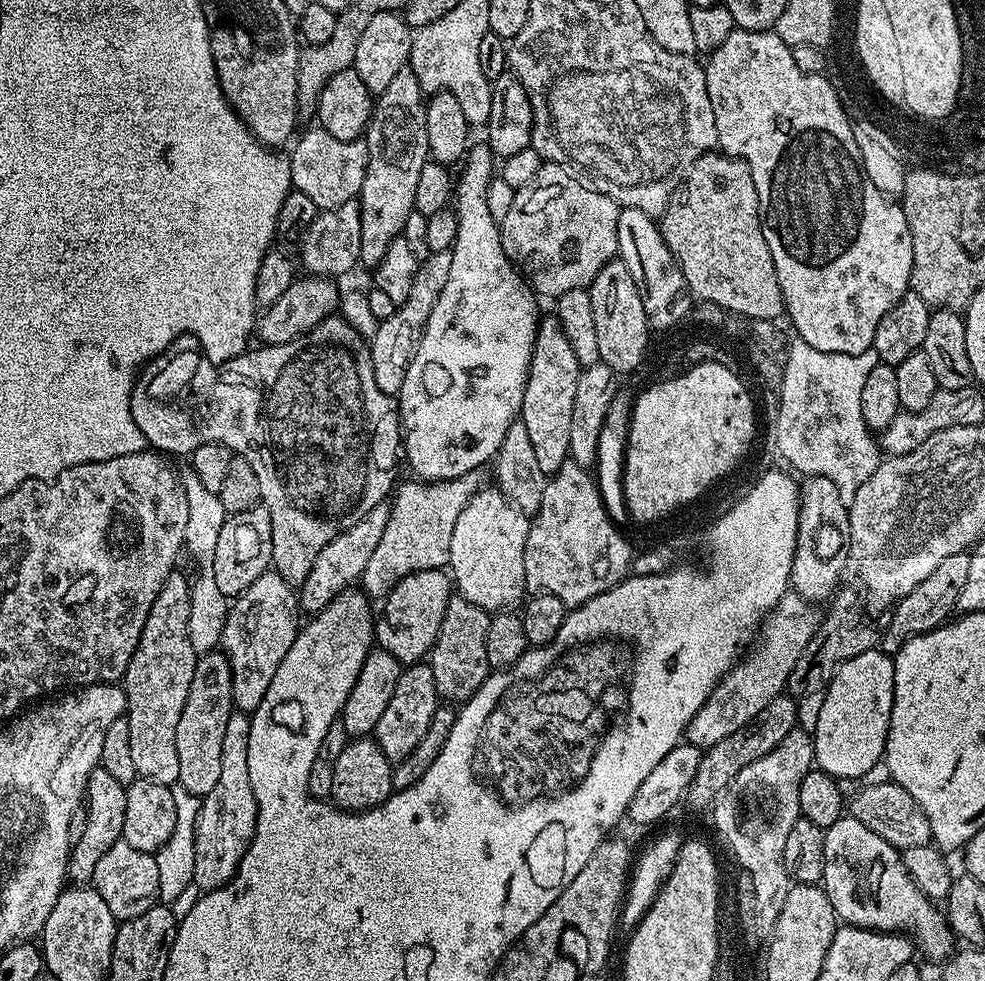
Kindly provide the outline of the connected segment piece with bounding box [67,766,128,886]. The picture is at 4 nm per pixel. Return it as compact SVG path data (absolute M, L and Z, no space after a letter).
M96 767L88 775L86 789L86 827L82 838L74 842L68 849L68 874L67 879L76 886L91 885L94 878L94 866L98 866L102 854L114 846L124 835L126 822L126 794L127 787L122 782L117 782L106 769Z

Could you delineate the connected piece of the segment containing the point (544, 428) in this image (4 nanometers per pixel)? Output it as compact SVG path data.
M548 314L545 320L543 317L536 329L536 341L518 419L526 422L526 431L530 433L538 467L545 474L557 472L569 459L570 417L573 415L574 394L577 393L580 371L574 346L570 346L570 338L566 338L560 329L558 317L554 314Z

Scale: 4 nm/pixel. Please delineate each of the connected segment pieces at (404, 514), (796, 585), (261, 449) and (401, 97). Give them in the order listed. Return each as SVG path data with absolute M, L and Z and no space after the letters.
M489 465L475 467L454 479L421 481L411 478L393 491L385 533L366 564L360 579L360 588L371 601L385 601L397 584L396 568L410 568L414 574L437 571L447 567L450 558L450 540L454 525L466 503L494 478Z
M821 476L805 477L799 490L798 534L790 584L804 600L818 604L818 601L827 601L835 593L844 561L848 562L850 558L848 504L834 482Z
M333 314L328 316L318 326L314 326L305 336L299 336L294 338L290 342L285 344L270 344L263 349L264 357L260 360L260 365L253 370L249 376L241 378L237 384L227 384L223 380L221 373L208 372L208 380L200 380L200 388L196 388L196 400L208 400L208 412L196 412L196 424L204 424L204 428L200 428L200 432L204 432L204 436L208 436L208 442L218 442L219 444L225 444L228 448L231 448L233 453L242 458L246 458L246 462L250 462L250 466L254 466L254 474L258 474L258 490L260 491L260 499L262 506L266 510L270 510L270 530L272 531L272 563L271 567L277 572L280 577L283 578L288 584L293 586L299 586L304 583L306 574L310 574L310 566L314 566L314 558L318 558L318 554L322 550L322 546L326 546L330 542L334 542L334 538L338 538L340 532L350 530L350 526L354 526L354 522L364 520L366 514L370 514L370 510L374 510L374 506L385 503L386 497L393 491L394 481L392 482L392 476L388 471L395 466L396 460L392 456L372 456L372 443L376 440L376 435L383 430L388 424L388 419L391 418L392 412L394 416L394 404L393 401L382 390L378 390L378 382L374 382L374 362L370 362L370 350L368 349L369 341L360 336L357 330L354 330L350 324L343 319L340 314Z
M411 67L398 70L398 74L386 86L384 92L375 97L372 117L366 133L368 161L366 178L358 197L362 214L362 234L360 235L360 264L374 270L382 262L390 242L401 236L406 226L406 218L414 211L414 189L418 187L418 177L422 175L424 161L429 159L428 135L426 134L426 96L420 91L418 78Z

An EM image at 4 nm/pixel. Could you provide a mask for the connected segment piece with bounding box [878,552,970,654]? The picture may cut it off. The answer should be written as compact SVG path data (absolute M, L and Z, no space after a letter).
M968 552L950 554L950 558L943 560L924 581L918 582L918 586L914 586L910 594L896 601L891 609L893 612L888 625L883 625L882 635L878 641L879 647L889 654L895 654L910 638L926 634L945 623L957 611L958 594L962 594L962 586L966 586L966 574L969 571Z

